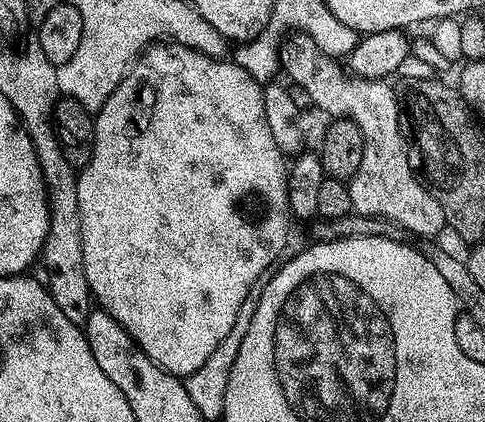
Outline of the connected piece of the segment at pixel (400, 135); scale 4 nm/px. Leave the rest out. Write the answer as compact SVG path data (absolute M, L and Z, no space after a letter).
M292 31L285 37L279 46L279 62L285 79L290 84L304 86L308 90L308 98L311 105L322 112L331 112L334 118L345 118L356 122L360 126L360 134L364 134L364 158L360 162L360 170L351 176L348 183L352 194L352 206L354 212L366 216L379 216L390 218L400 222L413 237L438 236L446 228L444 210L440 210L440 202L432 195L426 185L422 183L419 173L410 158L410 146L406 143L406 133L402 127L402 109L400 107L400 96L386 80L359 80L351 78L344 71L343 65L333 60L331 53L322 48L307 32Z

